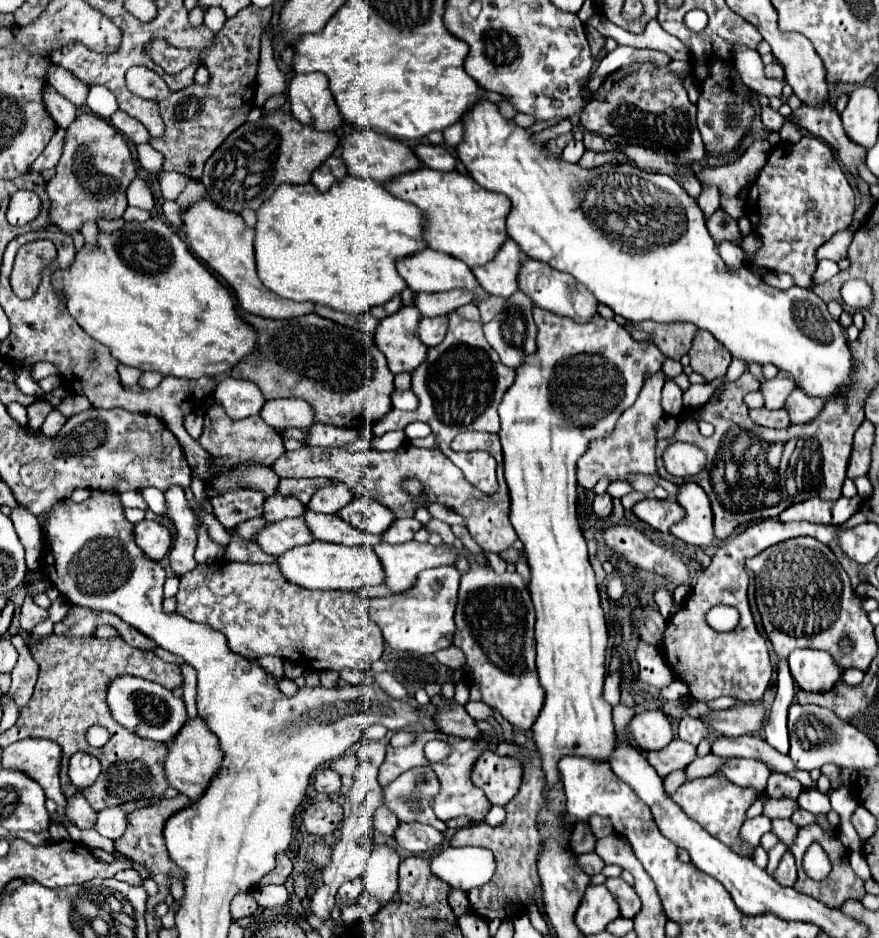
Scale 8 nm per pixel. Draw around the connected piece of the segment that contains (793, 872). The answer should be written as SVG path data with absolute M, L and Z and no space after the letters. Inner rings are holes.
M787 851L775 871L775 881L783 887L793 887L793 883L797 881L797 869L795 869L795 859L793 855Z

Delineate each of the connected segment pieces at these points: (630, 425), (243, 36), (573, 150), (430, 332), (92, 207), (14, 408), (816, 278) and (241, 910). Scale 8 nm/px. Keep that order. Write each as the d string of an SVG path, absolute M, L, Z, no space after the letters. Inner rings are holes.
M663 371L655 375L647 375L637 401L633 403L633 407L621 413L613 433L609 437L595 439L587 445L585 455L581 455L577 461L577 483L579 485L591 491L593 485L603 477L607 477L609 481L627 481L629 475L659 475L657 463L655 463L655 435L653 435L655 429L653 427L665 415L661 407L663 383L665 383ZM593 445L601 445L597 453L593 453Z
M249 5L227 21L227 25L217 33L215 45L207 49L207 53L197 53L205 55L205 65L209 69L207 85L193 83L181 93L171 95L167 89L163 89L163 79L151 69L133 67L127 71L127 87L133 93L159 101L165 133L161 137L153 137L151 147L163 153L163 171L177 171L191 179L201 179L207 157L211 157L211 153L225 141L227 135L231 135L231 131L247 121L247 113L251 111L251 105L255 105L255 77L261 51L259 39L271 17L271 11L257 13L257 7Z
M569 141L563 149L563 157L565 161L571 161L571 163L577 163L583 155L583 143L581 141Z
M433 317L433 319L423 319L419 323L419 339L427 345L427 347L435 347L439 345L439 341L443 341L445 333L447 333L447 325L449 325L449 319L447 317Z
M79 113L65 135L63 157L57 165L57 175L47 183L51 199L51 221L65 233L79 231L89 219L121 217L125 213L125 191L137 177L137 167L125 137L113 125L93 113Z
M9 403L9 405L7 405L7 411L9 411L9 415L11 415L19 425L27 425L27 411L25 411L23 405L19 405L19 403Z
M821 259L815 273L813 273L813 285L821 285L821 283L827 283L833 275L839 273L839 267L835 261L829 261L829 259Z
M239 893L231 901L231 915L233 919L241 919L247 915L253 915L259 909L257 901L251 897L251 893Z

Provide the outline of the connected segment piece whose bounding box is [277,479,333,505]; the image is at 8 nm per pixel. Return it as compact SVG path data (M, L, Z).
M281 479L277 491L281 495L297 497L299 501L303 501L303 505L307 505L317 489L327 487L331 483L333 481L329 481L329 479Z

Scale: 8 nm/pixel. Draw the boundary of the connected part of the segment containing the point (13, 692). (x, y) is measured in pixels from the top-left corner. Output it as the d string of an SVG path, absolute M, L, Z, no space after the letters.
M15 633L11 637L15 649L19 651L19 661L11 671L11 687L9 687L9 695L3 697L3 703L7 703L9 699L13 699L19 707L27 705L27 701L33 695L33 687L37 683L37 673L39 673L39 665L35 663L35 659L29 653L27 641L23 635Z

